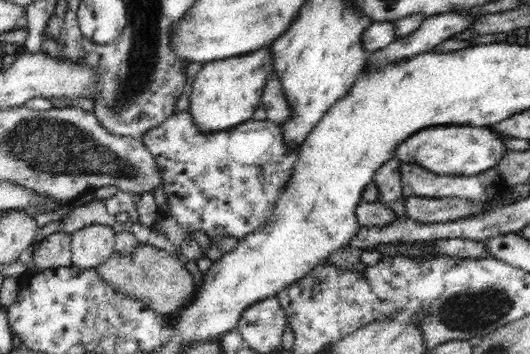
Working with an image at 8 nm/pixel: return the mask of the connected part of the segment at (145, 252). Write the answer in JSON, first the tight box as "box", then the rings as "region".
{"box":[95,243,197,317],"region":[[[139,243],[136,249],[128,255],[114,252],[95,269],[100,279],[110,284],[112,289],[126,297],[139,299],[161,317],[177,314],[190,303],[197,290],[194,277],[181,259],[149,244]]]}

